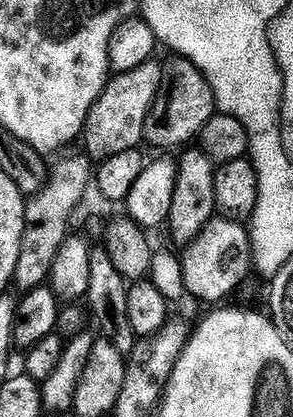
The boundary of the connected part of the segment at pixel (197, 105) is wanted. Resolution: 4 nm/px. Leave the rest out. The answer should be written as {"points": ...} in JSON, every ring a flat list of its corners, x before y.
{"points":[[175,55,170,59,172,61,167,66,162,66,159,93,151,104,143,128,146,144,159,149,155,151,175,151,171,149,177,148,178,145,190,146,198,138,205,123,209,123,209,119,217,112,215,96,203,72,186,57]]}

